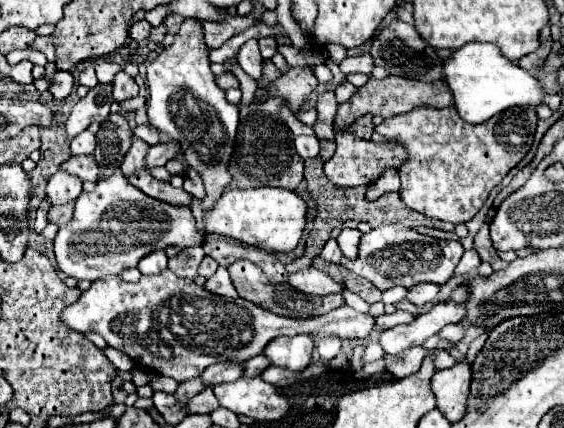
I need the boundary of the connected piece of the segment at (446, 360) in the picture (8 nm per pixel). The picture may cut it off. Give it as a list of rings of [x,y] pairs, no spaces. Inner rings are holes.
[[[438,351],[434,361],[436,370],[450,368],[456,364],[456,360],[445,351]]]

